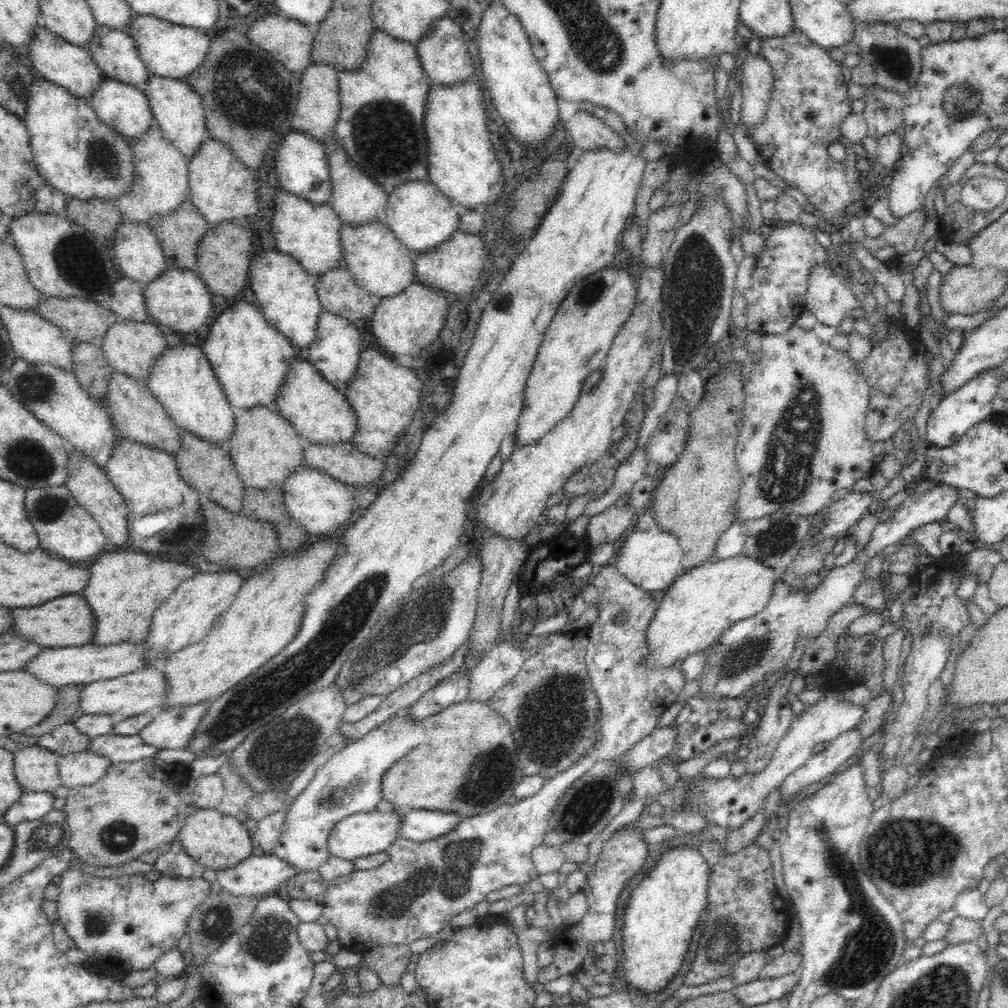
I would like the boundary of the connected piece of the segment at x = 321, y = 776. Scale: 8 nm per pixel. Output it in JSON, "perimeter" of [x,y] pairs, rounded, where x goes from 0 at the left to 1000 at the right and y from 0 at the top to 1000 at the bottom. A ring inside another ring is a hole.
{"perimeter":[[[403,703],[388,710],[380,719],[374,720],[367,728],[361,730],[356,735],[347,737],[334,745],[327,753],[320,757],[313,766],[305,781],[294,791],[294,794],[286,804],[276,835],[271,843],[272,848],[279,854],[292,860],[294,865],[313,864],[316,859],[323,855],[326,850],[325,829],[327,823],[348,808],[355,806],[364,807],[373,802],[373,798],[379,794],[379,785],[377,785],[377,774],[381,764],[387,762],[396,752],[403,750],[407,743],[415,738],[421,737],[425,728],[421,728],[419,718],[403,711]]]}

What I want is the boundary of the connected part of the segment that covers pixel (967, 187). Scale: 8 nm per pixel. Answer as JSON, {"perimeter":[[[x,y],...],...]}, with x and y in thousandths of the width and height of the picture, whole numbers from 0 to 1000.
{"perimeter":[[[966,174],[952,188],[952,202],[965,210],[980,210],[992,204],[999,193],[999,183],[992,177]]]}

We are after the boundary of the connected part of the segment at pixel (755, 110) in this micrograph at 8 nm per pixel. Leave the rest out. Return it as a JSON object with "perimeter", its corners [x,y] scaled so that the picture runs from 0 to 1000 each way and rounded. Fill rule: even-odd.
{"perimeter":[[[743,54],[733,61],[735,69],[735,90],[737,101],[734,122],[740,126],[740,134],[758,117],[764,102],[767,75],[764,63],[756,55]]]}

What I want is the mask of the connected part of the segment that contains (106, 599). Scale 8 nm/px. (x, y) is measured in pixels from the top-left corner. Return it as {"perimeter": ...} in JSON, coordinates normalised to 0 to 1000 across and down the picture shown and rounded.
{"perimeter":[[[126,543],[112,548],[101,548],[90,560],[87,577],[80,586],[93,610],[93,631],[91,640],[117,639],[118,637],[141,638],[153,605],[157,603],[185,574],[190,573],[196,565],[177,560],[163,558],[154,551]]]}

